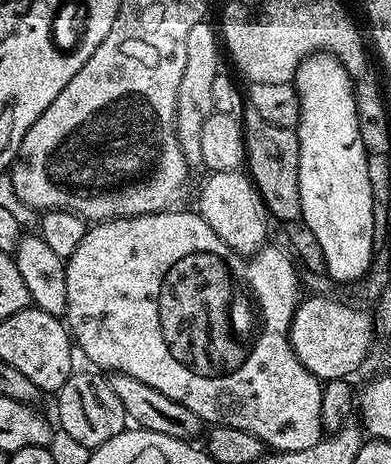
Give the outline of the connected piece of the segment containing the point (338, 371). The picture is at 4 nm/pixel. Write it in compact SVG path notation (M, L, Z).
M312 295L301 298L296 304L296 312L292 315L292 323L288 326L288 339L292 342L294 353L310 373L314 373L321 381L329 379L349 378L351 371L356 371L364 363L368 350L372 347L373 316L367 315L360 307L351 307L348 303L339 303L336 299L327 299L324 295Z

